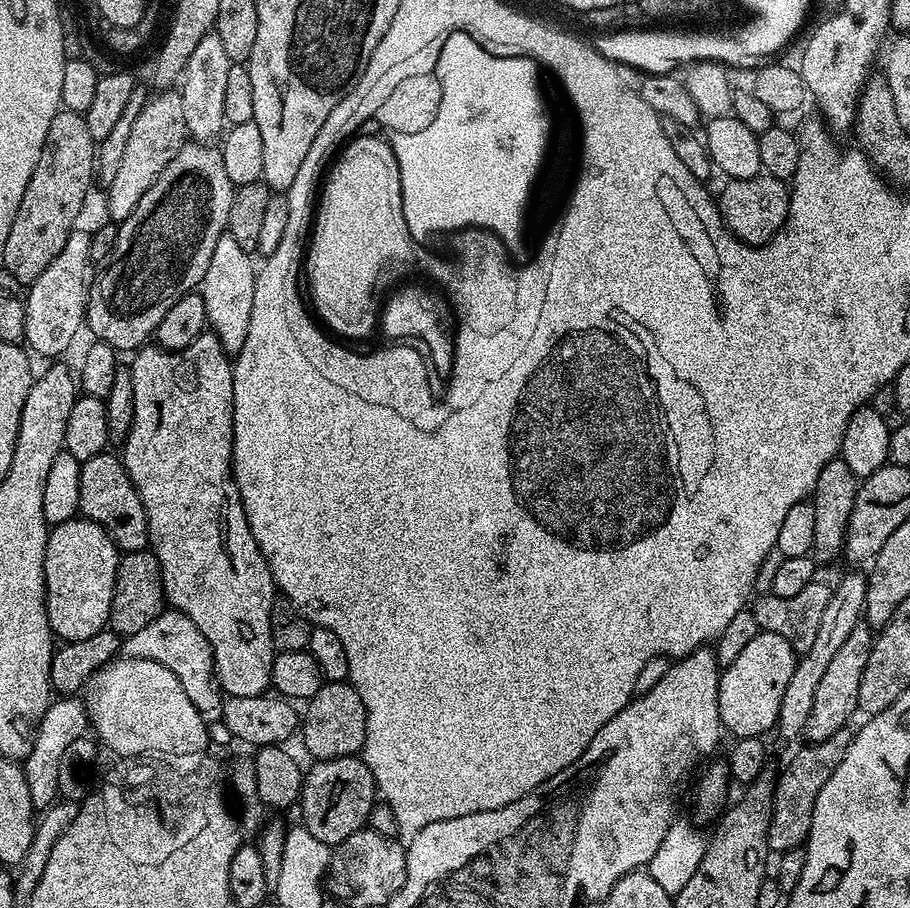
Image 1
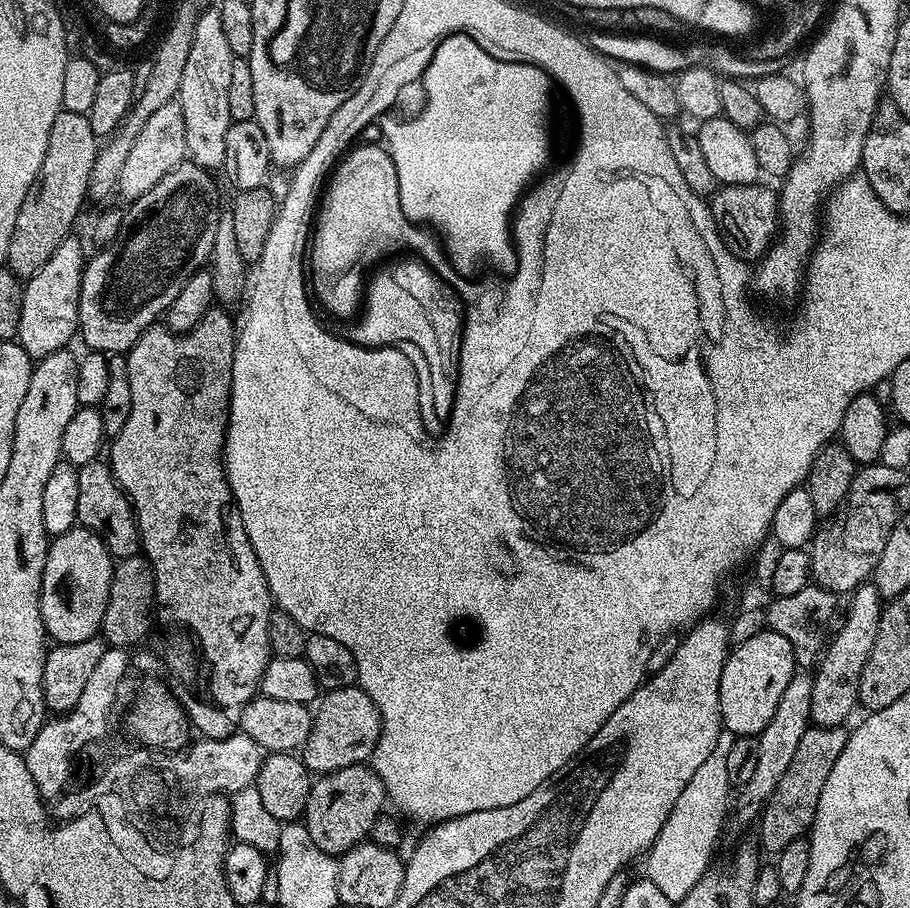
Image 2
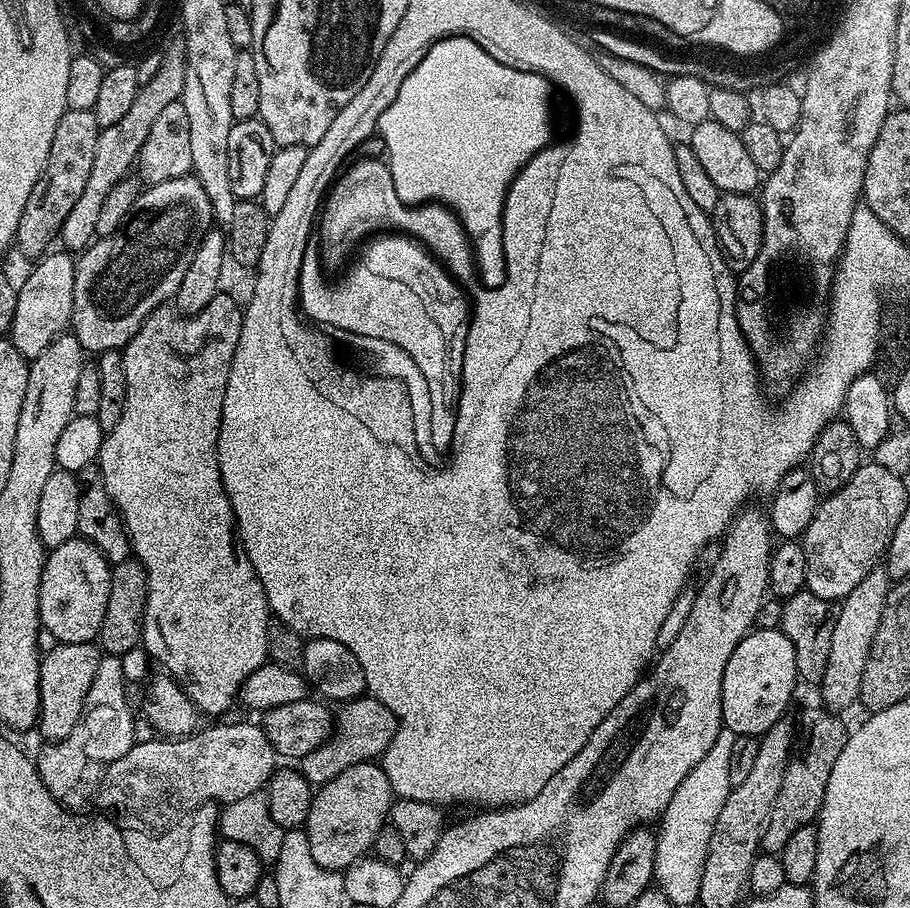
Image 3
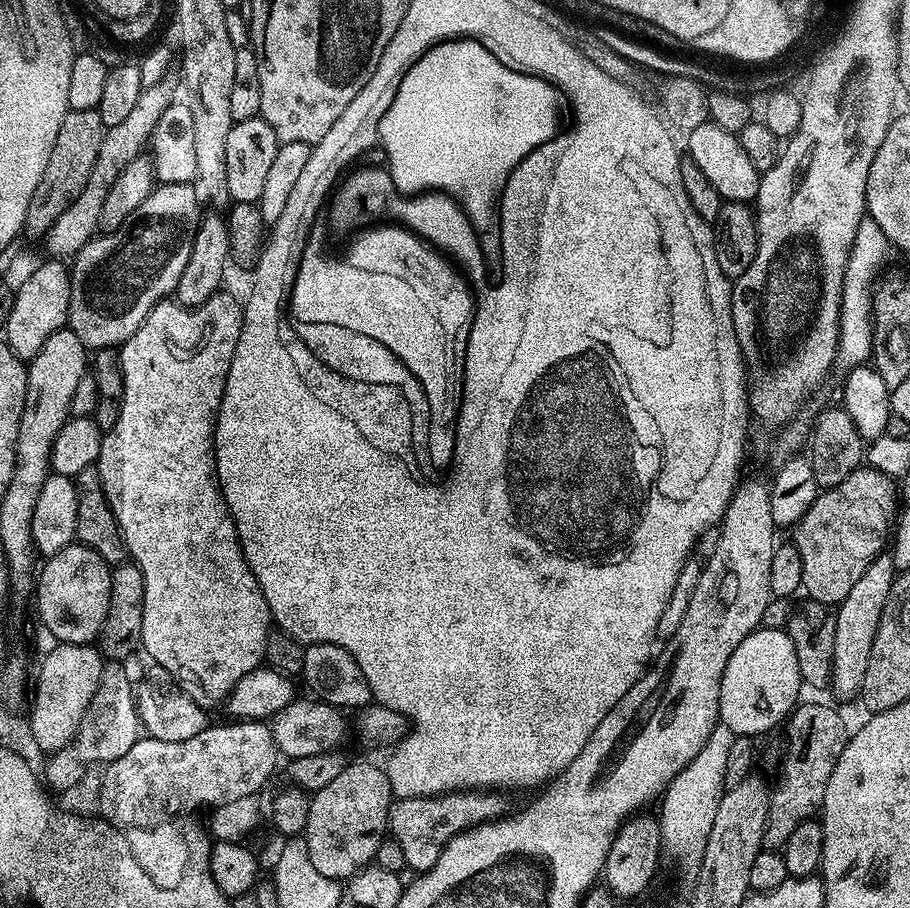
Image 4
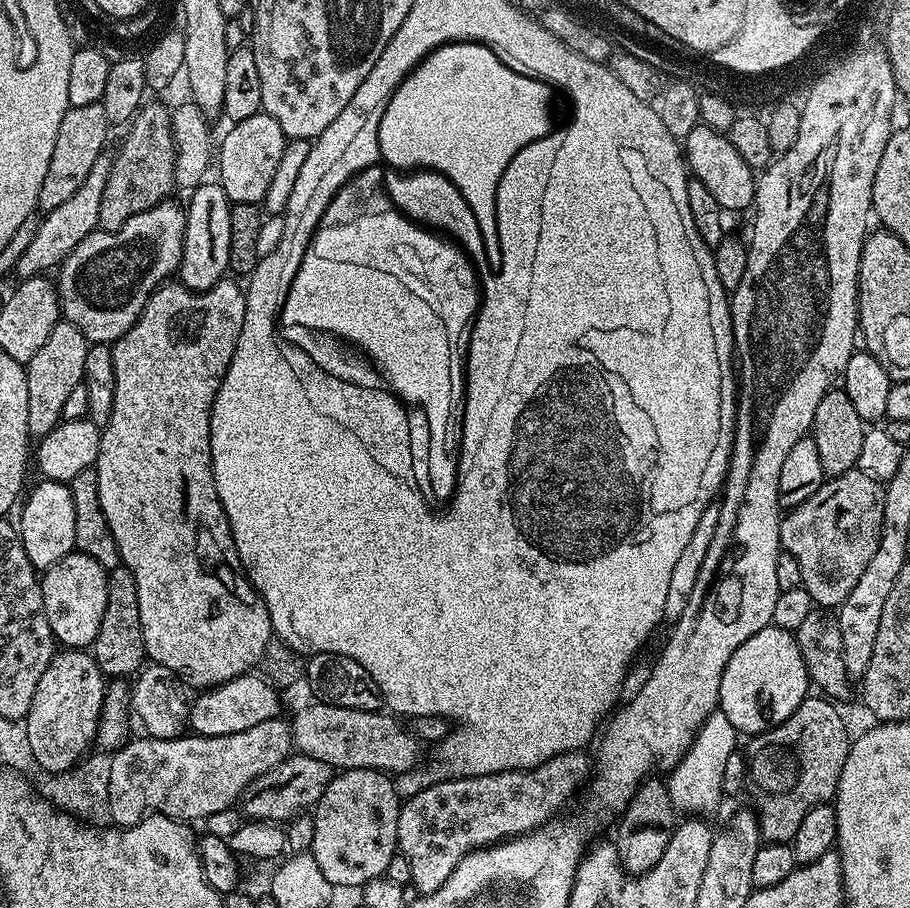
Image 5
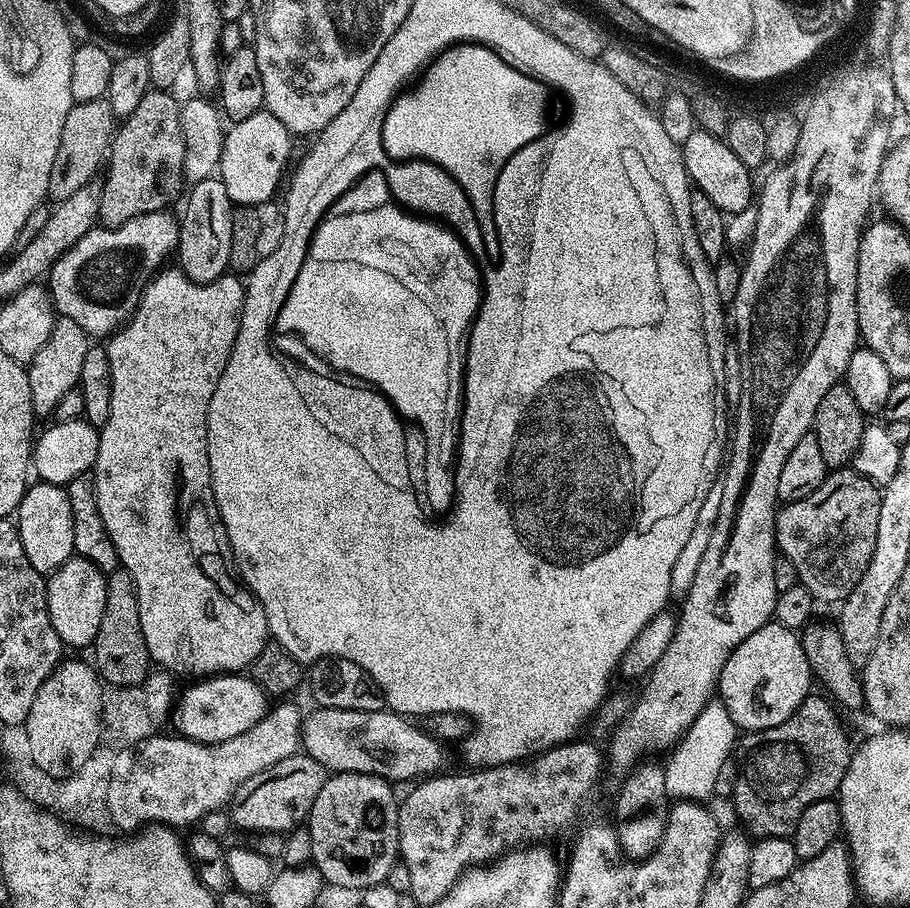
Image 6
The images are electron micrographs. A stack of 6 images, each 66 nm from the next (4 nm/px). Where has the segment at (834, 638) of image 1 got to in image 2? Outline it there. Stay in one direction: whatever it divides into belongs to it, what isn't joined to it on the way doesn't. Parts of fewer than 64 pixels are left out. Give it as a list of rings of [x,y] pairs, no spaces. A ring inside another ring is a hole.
[[[798,670],[789,676],[786,682],[786,691],[782,698],[778,698],[778,707],[770,722],[764,724],[764,728],[758,734],[758,763],[750,782],[746,782],[744,788],[739,789],[734,800],[734,820],[740,824],[748,824],[759,817],[763,807],[774,794],[778,782],[782,782],[782,774],[790,770],[790,762],[794,762],[794,754],[798,750],[798,742],[802,742],[802,734],[810,726],[812,715],[810,714],[810,702],[814,694],[813,673],[808,670]]]

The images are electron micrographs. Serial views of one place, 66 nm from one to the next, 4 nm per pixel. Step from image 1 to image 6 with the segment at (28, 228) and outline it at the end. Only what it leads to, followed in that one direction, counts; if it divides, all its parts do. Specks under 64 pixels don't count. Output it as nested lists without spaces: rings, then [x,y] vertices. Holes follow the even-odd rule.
[[[107,98],[94,102],[73,103],[72,108],[66,114],[66,122],[62,122],[62,138],[58,142],[58,154],[54,154],[54,170],[50,170],[50,186],[48,196],[53,201],[59,202],[70,198],[70,194],[78,194],[78,190],[89,187],[92,180],[105,167],[108,159],[108,150],[112,147],[112,138],[118,127],[118,118],[114,110],[110,110],[110,102]]]

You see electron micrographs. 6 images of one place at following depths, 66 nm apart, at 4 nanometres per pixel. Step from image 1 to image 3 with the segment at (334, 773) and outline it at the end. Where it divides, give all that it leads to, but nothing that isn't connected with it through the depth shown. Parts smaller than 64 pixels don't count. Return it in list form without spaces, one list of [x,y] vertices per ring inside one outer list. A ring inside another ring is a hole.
[[[379,763],[355,764],[315,789],[306,831],[318,866],[343,873],[372,852],[372,843],[389,823],[394,793]]]

